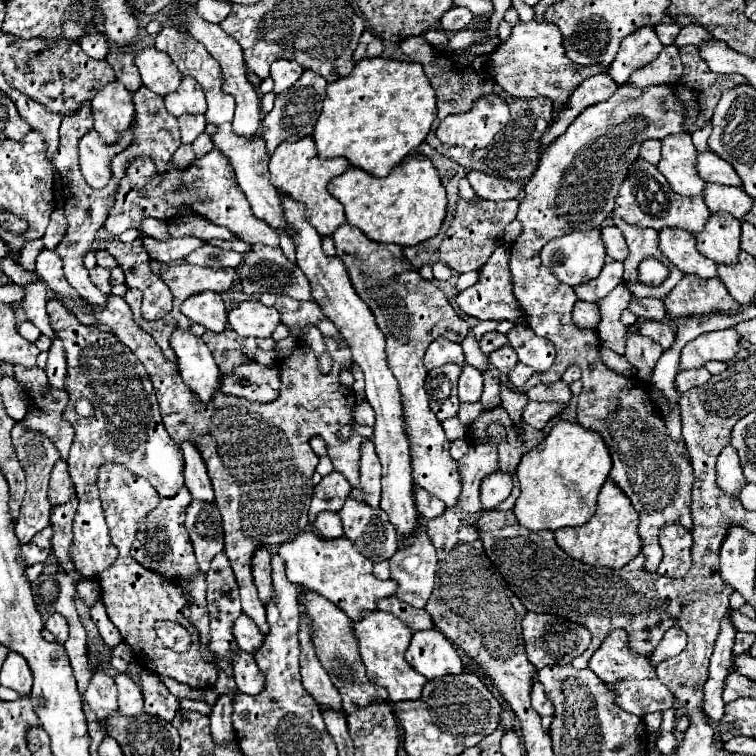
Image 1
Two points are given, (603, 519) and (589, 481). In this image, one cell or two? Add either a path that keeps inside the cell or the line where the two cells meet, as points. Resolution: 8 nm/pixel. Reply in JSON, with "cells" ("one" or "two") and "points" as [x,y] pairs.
{"cells":"two","points":[[554,531],[565,527],[580,527],[589,522],[597,510],[598,494],[606,480],[609,479]]}

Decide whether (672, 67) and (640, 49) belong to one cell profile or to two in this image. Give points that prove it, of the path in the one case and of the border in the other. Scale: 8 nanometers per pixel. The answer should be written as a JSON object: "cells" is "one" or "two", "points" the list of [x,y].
{"cells":"two","points":[[629,82],[629,77],[636,70],[643,68],[646,64],[650,64],[650,62],[658,58],[663,46]]}

